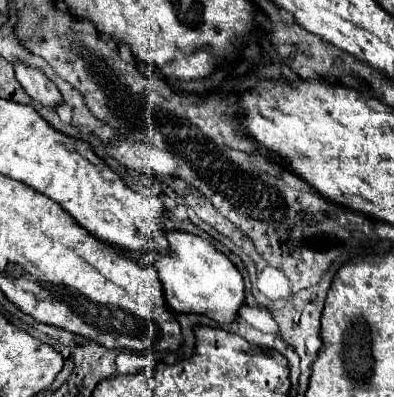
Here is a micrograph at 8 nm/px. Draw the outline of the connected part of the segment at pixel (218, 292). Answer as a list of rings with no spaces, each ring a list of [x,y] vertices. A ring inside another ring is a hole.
[[[168,232],[168,242],[174,254],[142,254],[142,264],[156,264],[164,284],[166,302],[176,314],[202,314],[216,322],[234,322],[240,306],[244,306],[244,276],[228,256],[216,250],[208,240],[186,234]]]

